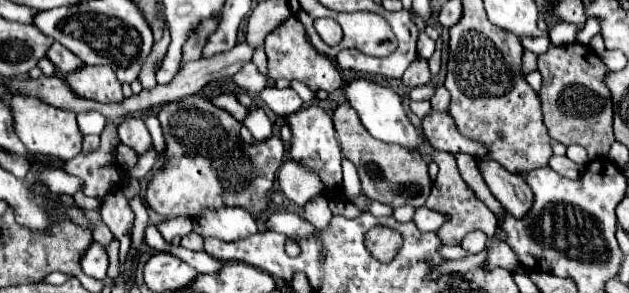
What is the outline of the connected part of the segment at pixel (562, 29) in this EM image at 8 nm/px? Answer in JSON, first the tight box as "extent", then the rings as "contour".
{"extent":[550,22,576,46],"contour":[[[558,22],[552,30],[550,30],[550,38],[554,44],[562,46],[562,44],[570,44],[574,42],[574,36],[576,36],[576,26],[574,24],[566,24],[566,22]]]}

